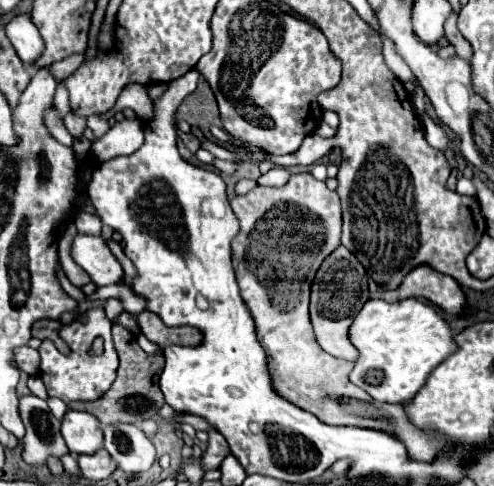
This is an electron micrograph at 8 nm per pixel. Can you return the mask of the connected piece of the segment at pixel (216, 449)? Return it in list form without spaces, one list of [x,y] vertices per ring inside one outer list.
[[[211,430],[209,432],[209,444],[207,444],[207,450],[201,454],[199,458],[199,464],[203,470],[215,470],[219,468],[221,460],[225,458],[225,454],[229,452],[229,446],[225,442],[225,438],[217,432],[217,430]]]

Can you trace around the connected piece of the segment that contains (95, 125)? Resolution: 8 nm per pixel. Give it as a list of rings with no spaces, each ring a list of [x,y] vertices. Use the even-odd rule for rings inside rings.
[[[93,114],[89,120],[87,120],[89,128],[95,132],[95,138],[101,138],[107,130],[109,130],[109,120],[103,118],[103,114]]]

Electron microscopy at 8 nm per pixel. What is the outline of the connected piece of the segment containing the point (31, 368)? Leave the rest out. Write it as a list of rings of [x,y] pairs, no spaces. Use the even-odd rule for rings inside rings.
[[[23,346],[23,350],[19,350],[19,354],[15,354],[15,362],[19,366],[19,370],[27,372],[29,376],[31,374],[39,374],[39,364],[41,364],[41,358],[39,358],[39,352],[29,348],[29,346]]]

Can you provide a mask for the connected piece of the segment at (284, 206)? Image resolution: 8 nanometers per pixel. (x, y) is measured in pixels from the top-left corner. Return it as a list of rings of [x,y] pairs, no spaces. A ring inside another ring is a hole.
[[[303,172],[303,174],[293,174],[289,178],[289,186],[281,186],[281,188],[257,186],[245,196],[235,196],[231,200],[231,208],[235,210],[241,222],[239,236],[231,244],[233,246],[233,268],[237,274],[241,296],[245,304],[249,306],[251,316],[255,320],[259,340],[263,348],[267,348],[271,378],[279,394],[283,394],[283,398],[291,400],[293,404],[309,410],[325,424],[393,430],[393,434],[399,434],[399,438],[407,442],[407,450],[411,450],[415,458],[435,458],[435,444],[431,442],[431,438],[427,438],[427,434],[419,434],[419,430],[415,430],[415,426],[411,426],[411,422],[403,418],[401,404],[375,402],[365,390],[351,384],[349,372],[353,370],[353,362],[339,360],[327,354],[315,340],[313,324],[309,318],[309,290],[311,290],[311,282],[321,262],[341,244],[341,202],[339,202],[337,192],[329,190],[325,182],[315,180],[309,172]],[[255,274],[271,274],[271,300],[269,300],[267,288],[259,284]],[[361,402],[367,402],[375,412],[369,416],[363,416]]]

